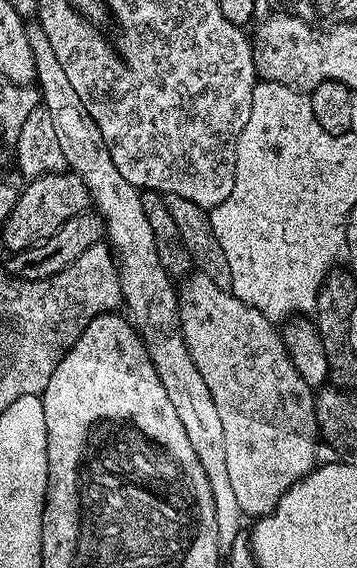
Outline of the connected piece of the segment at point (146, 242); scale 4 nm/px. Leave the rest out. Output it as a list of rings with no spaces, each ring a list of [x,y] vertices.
[[[36,20],[27,21],[26,35],[35,60],[41,105],[52,116],[52,125],[56,127],[67,167],[88,188],[93,209],[106,225],[106,238],[116,259],[118,279],[122,285],[125,313],[142,337],[144,348],[156,368],[156,376],[160,376],[160,384],[164,384],[164,392],[168,392],[168,400],[172,400],[176,416],[180,416],[180,424],[184,424],[192,452],[196,452],[196,460],[200,460],[200,468],[204,468],[204,476],[208,476],[212,508],[216,508],[218,548],[228,552],[237,534],[244,529],[244,515],[228,477],[224,424],[212,400],[212,392],[208,392],[208,384],[204,384],[204,376],[200,376],[196,364],[192,364],[192,356],[188,356],[188,344],[184,344],[178,311],[178,290],[161,267],[160,257],[156,254],[156,241],[144,214],[139,187],[128,184],[128,180],[120,176],[116,164],[112,164],[112,156],[108,152],[108,144],[104,144],[104,136],[100,136],[100,128],[96,128],[92,116],[88,116],[84,104],[80,104],[80,96],[68,81],[56,52],[52,52],[52,44],[48,44],[42,25]]]

